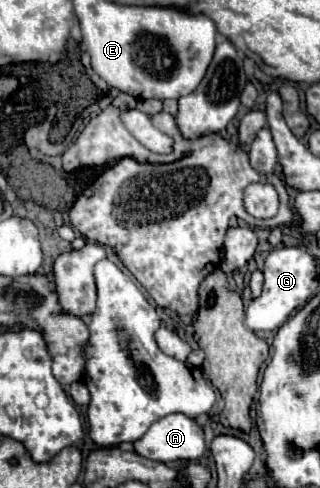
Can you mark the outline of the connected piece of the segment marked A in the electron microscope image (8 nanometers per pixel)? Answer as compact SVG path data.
M183 414L157 420L133 446L139 456L163 463L199 460L205 452L203 430Z

